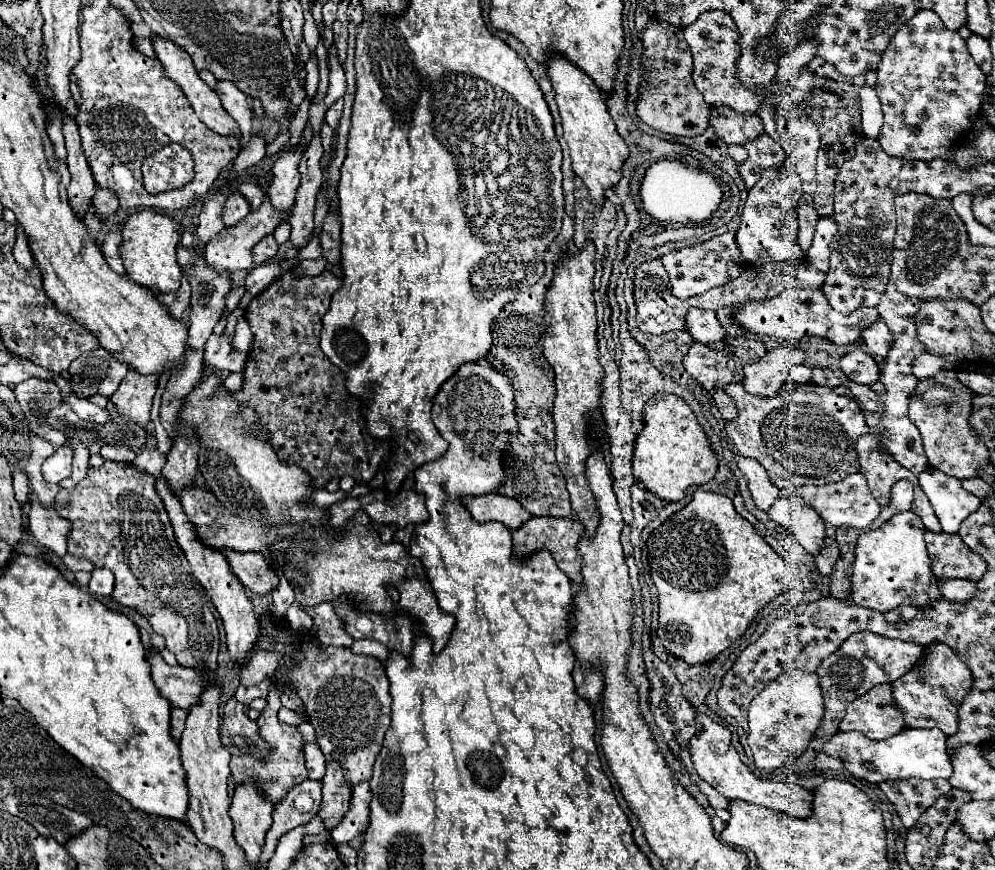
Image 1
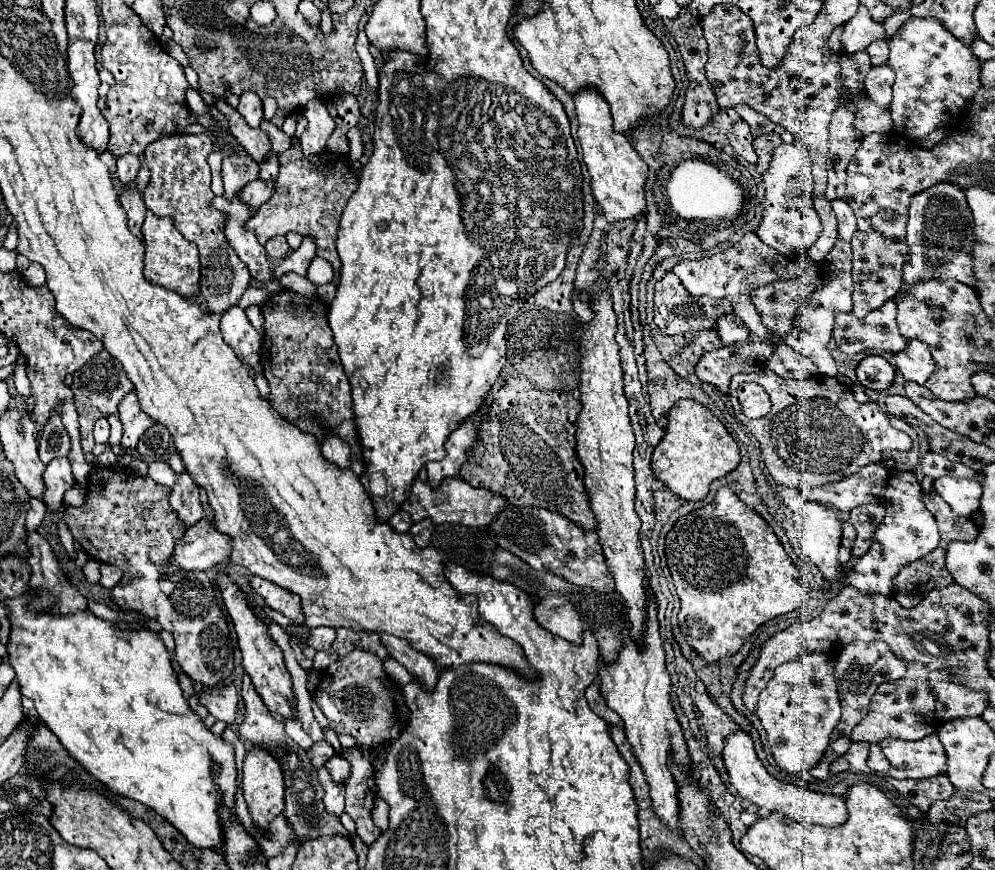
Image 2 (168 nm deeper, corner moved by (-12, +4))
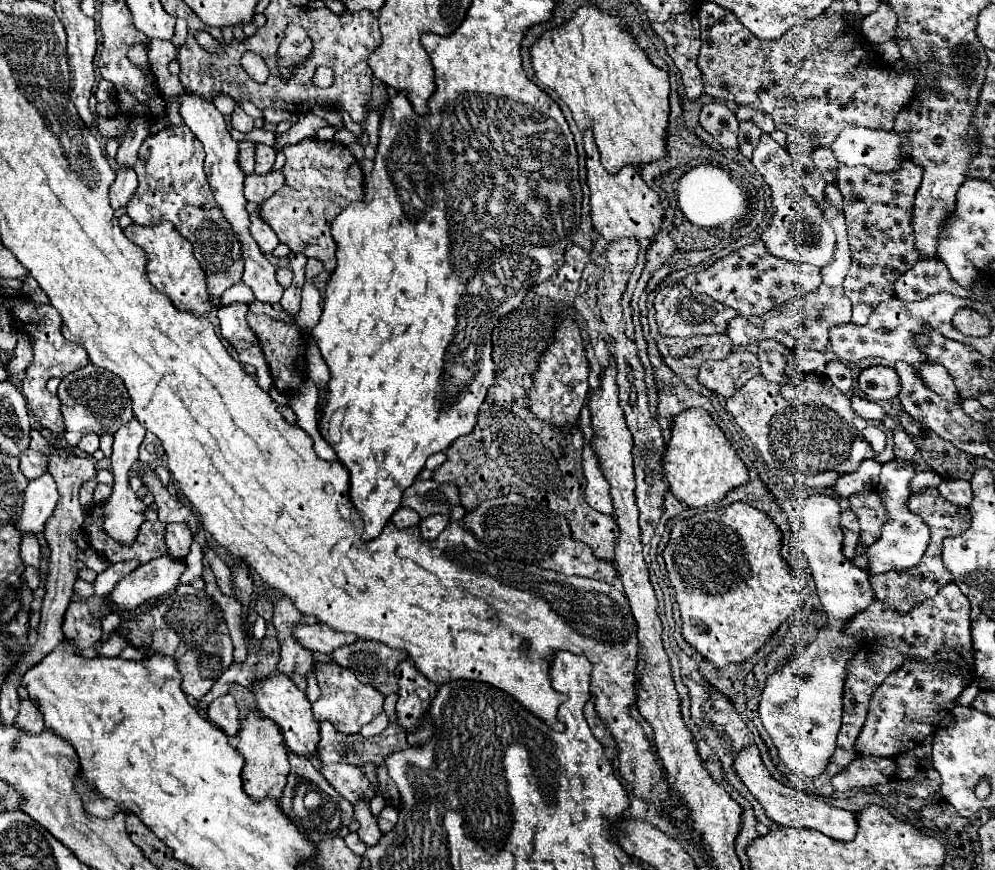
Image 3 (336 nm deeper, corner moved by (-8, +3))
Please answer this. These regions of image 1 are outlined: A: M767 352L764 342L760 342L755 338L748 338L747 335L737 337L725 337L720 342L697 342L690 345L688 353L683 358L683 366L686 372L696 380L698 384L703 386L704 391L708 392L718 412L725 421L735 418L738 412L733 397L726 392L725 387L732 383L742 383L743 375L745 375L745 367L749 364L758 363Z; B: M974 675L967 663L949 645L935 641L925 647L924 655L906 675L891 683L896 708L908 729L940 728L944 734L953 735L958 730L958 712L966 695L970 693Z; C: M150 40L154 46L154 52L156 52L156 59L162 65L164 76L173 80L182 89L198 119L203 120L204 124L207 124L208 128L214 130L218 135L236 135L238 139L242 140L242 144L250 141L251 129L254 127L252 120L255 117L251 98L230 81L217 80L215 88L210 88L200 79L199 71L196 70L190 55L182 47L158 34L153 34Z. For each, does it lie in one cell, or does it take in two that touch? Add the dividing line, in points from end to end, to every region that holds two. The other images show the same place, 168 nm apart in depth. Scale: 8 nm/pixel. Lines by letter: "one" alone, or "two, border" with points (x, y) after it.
A: one
B: one
C: two, border (213, 89), (223, 109), (239, 127), (242, 139)

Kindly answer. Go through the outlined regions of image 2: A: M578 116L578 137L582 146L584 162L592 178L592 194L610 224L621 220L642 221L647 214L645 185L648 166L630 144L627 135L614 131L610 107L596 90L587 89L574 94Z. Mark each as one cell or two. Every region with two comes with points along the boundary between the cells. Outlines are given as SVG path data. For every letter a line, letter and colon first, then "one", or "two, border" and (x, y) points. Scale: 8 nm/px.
A: one

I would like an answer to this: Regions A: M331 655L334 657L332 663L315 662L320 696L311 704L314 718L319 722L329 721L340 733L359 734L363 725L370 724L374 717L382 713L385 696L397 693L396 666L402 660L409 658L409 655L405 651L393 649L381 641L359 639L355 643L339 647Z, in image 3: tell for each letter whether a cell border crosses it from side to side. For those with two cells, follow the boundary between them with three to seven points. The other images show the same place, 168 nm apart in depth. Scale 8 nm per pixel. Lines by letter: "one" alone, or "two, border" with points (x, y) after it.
A: two, border (334, 662), (349, 668), (361, 682), (372, 684), (385, 695)

